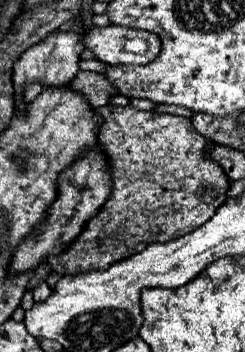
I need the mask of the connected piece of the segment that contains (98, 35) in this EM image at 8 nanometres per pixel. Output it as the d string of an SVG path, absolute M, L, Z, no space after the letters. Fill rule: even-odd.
M106 26L90 28L84 36L86 48L90 48L98 60L106 64L148 64L160 50L162 42L156 34L128 28L128 26Z

